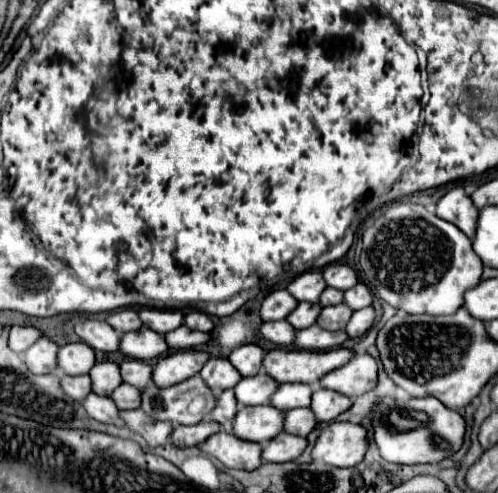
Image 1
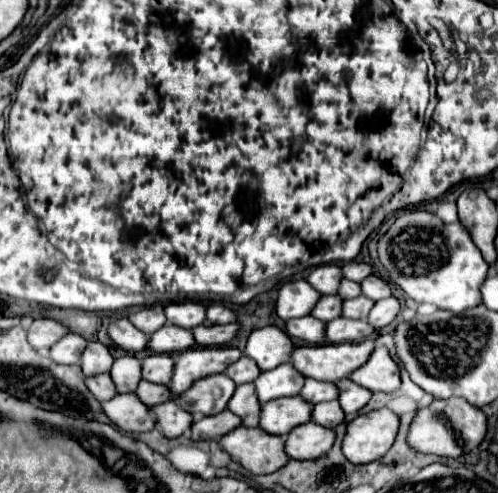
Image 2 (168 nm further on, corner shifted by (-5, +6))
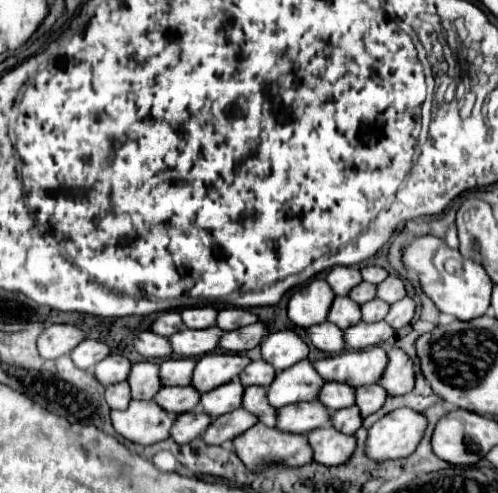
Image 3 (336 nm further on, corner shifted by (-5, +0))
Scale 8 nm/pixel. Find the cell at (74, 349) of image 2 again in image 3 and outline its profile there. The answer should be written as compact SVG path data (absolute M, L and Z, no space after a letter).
M86 339L82 341L72 353L70 357L74 359L74 365L80 369L92 369L94 363L100 363L102 359L106 359L106 355L110 355L112 349L102 343L102 341L94 341L94 339Z

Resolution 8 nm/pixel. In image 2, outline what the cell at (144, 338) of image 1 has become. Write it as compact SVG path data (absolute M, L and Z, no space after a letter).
M162 325L162 329L148 335L146 349L150 353L178 353L184 349L190 349L194 345L194 337L190 329L174 327L174 325Z

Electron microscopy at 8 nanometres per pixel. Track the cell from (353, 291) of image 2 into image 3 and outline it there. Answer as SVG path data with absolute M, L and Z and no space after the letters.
M360 283L358 287L354 287L352 291L350 291L350 295L348 295L350 299L354 299L356 303L368 303L368 301L372 301L374 297L376 297L376 285L370 285L370 283Z

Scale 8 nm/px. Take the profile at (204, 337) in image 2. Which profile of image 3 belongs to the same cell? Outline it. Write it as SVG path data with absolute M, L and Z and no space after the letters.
M264 323L246 325L242 329L224 333L224 337L220 339L220 349L230 351L230 353L244 353L260 345L266 335L268 335L268 327Z

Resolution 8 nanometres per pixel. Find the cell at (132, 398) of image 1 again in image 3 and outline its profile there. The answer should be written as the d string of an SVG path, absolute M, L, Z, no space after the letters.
M164 387L156 397L154 401L164 407L168 413L188 413L188 411L194 411L196 405L198 405L198 399L200 399L200 393L194 391L194 387Z

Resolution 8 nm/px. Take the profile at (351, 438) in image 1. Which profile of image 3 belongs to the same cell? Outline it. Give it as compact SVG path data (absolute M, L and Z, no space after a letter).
M408 407L396 409L370 427L366 439L366 455L374 461L408 457L416 451L428 419Z

